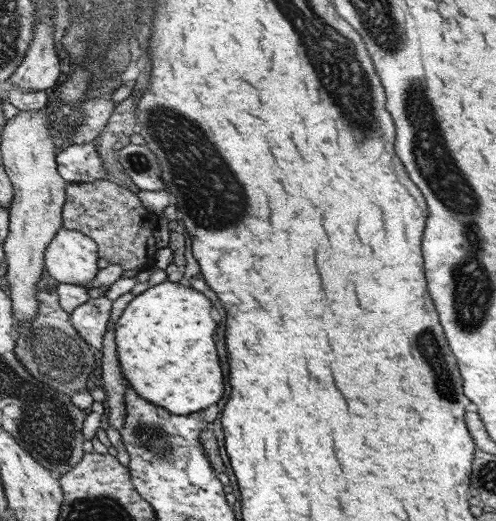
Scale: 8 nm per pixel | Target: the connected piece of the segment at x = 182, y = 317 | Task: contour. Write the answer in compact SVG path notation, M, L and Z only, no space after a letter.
M168 280L135 295L115 323L115 344L123 376L137 396L179 416L221 400L223 372L213 344L217 322L209 310L211 304L201 292Z

